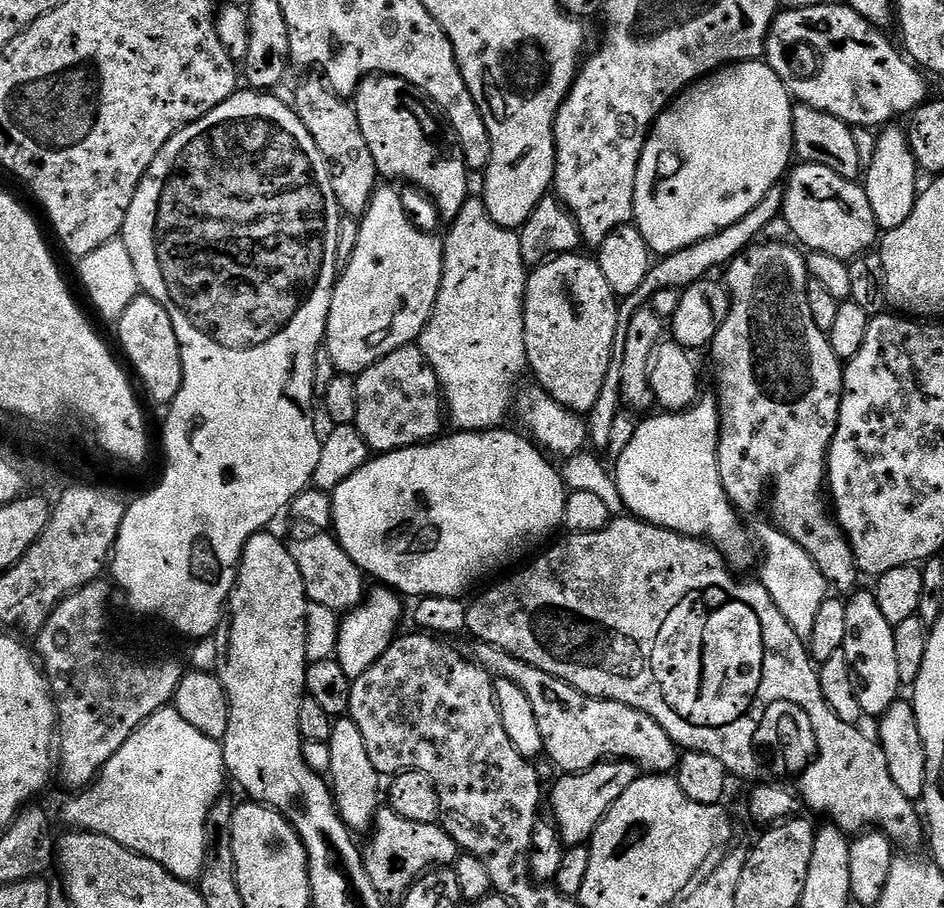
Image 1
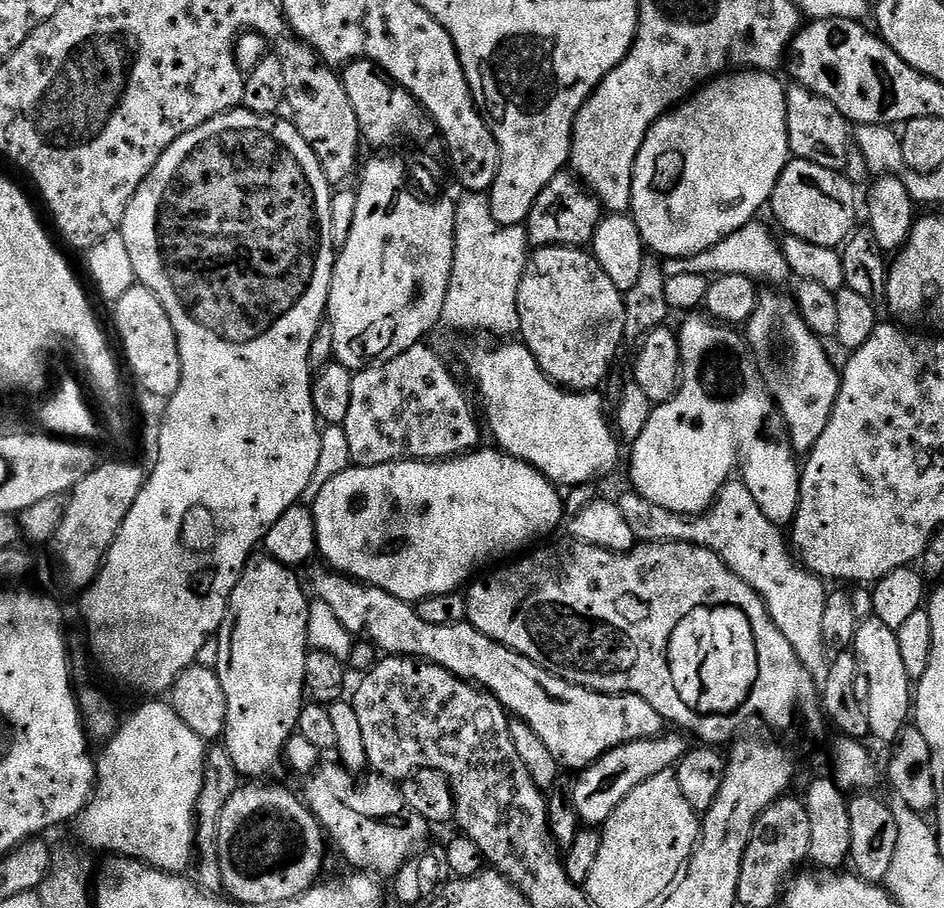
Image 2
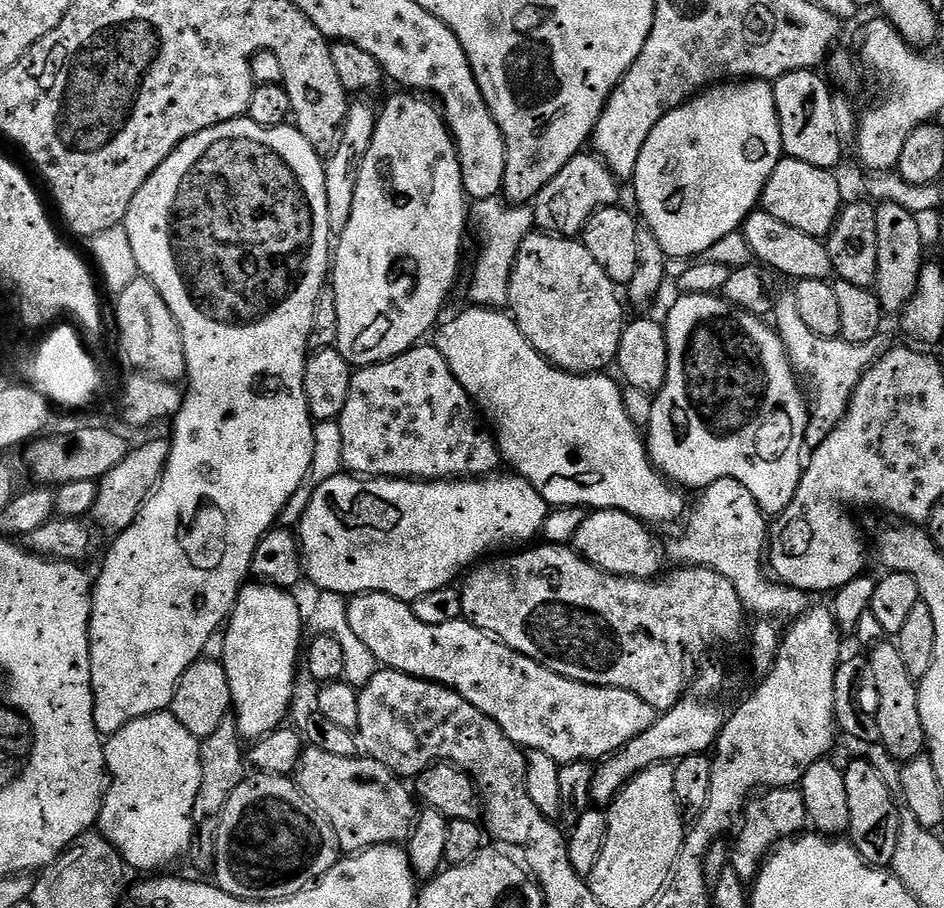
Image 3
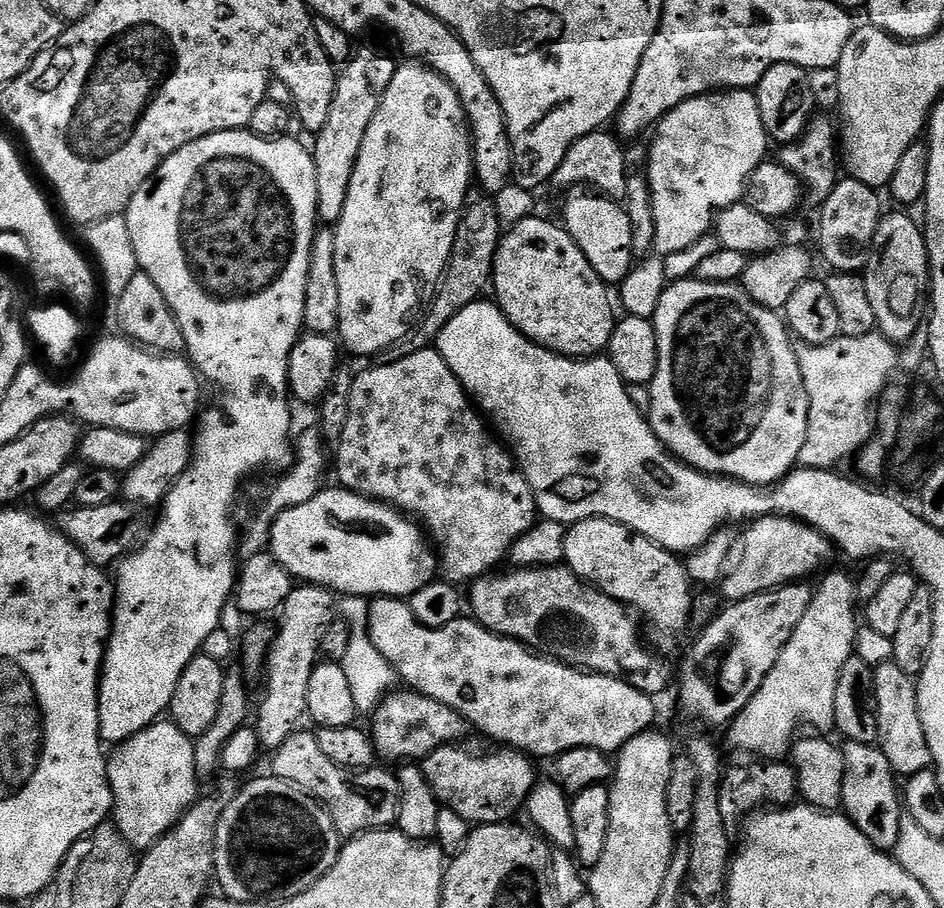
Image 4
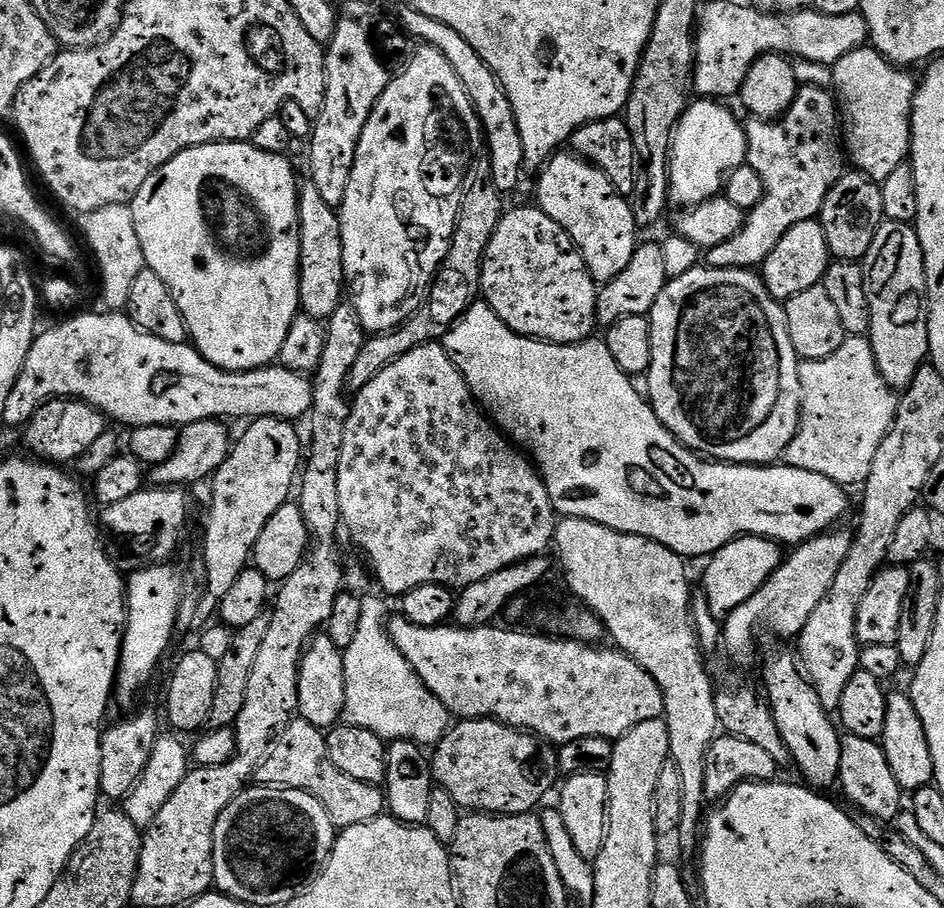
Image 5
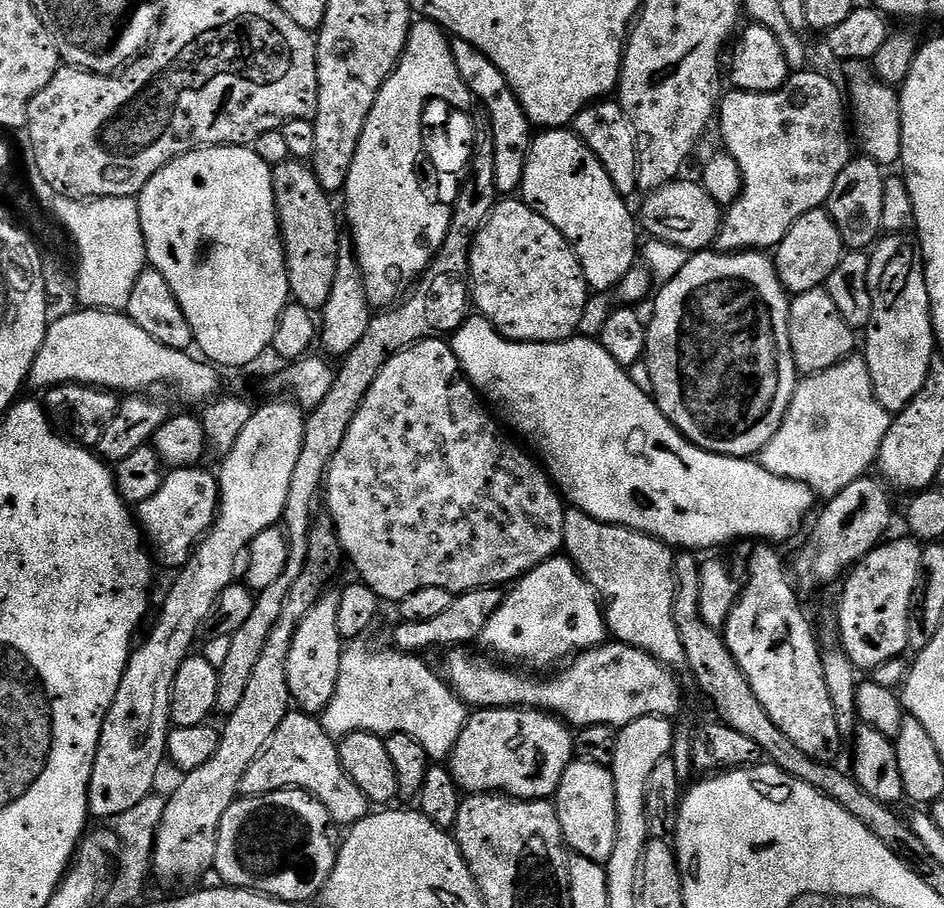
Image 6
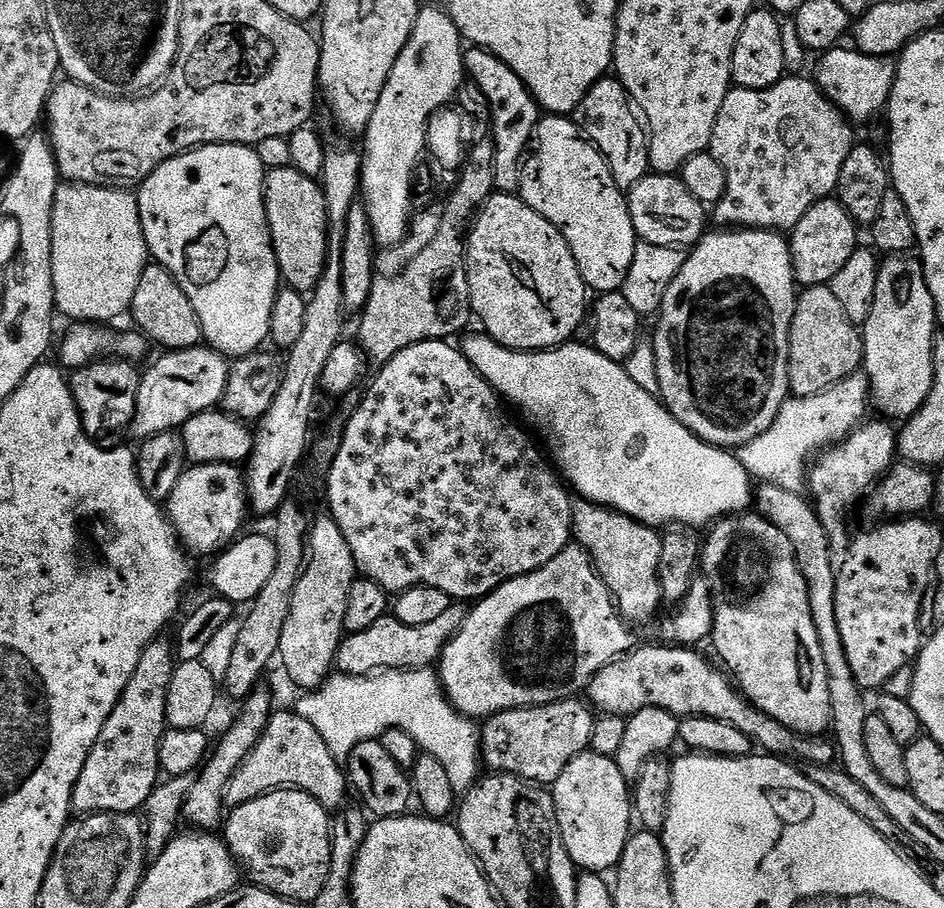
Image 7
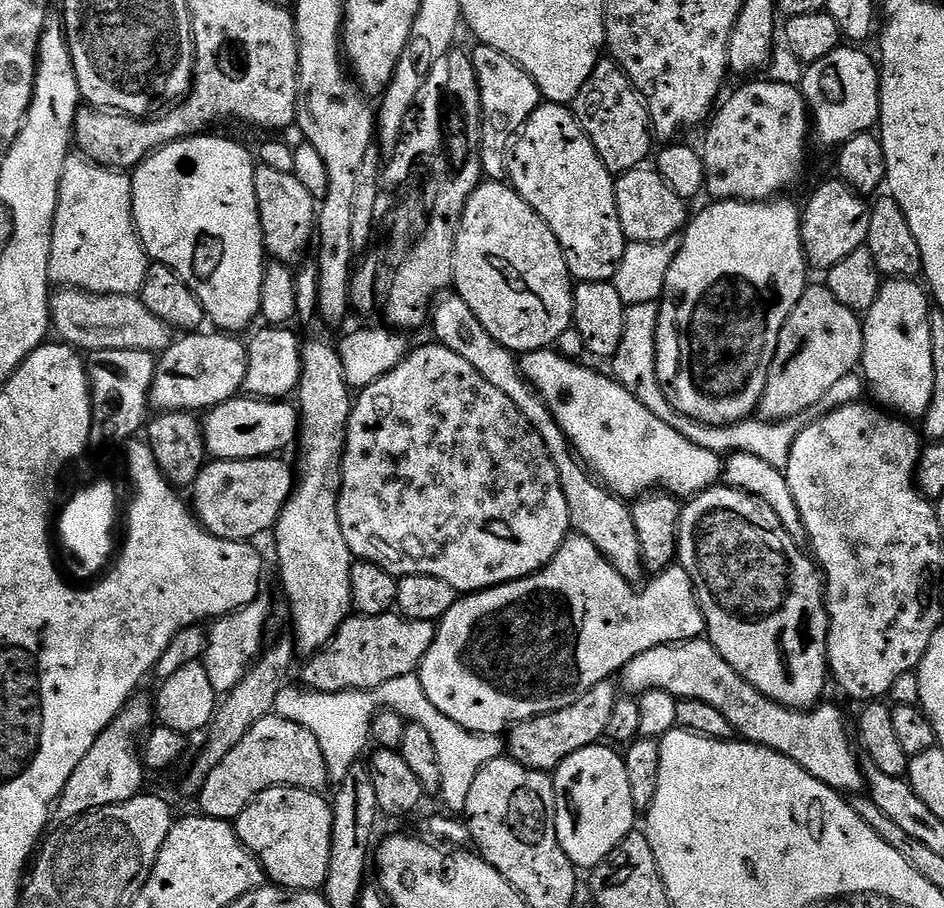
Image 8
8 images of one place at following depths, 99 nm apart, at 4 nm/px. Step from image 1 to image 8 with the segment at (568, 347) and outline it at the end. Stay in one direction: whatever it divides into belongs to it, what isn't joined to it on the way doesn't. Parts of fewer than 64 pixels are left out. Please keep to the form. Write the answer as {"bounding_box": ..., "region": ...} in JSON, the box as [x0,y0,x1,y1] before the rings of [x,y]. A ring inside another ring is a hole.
{"bounding_box":[452,182,574,354],"region":[[[485,182],[481,184],[478,190],[474,190],[470,202],[466,202],[466,210],[462,214],[460,233],[456,236],[452,282],[455,295],[460,296],[466,302],[466,306],[470,306],[470,310],[474,310],[474,318],[478,318],[478,322],[482,322],[482,326],[486,326],[486,330],[499,344],[506,346],[514,353],[523,354],[551,349],[557,343],[560,335],[573,327],[572,311],[574,310],[574,302],[572,301],[572,293],[574,291],[574,277],[564,257],[564,247],[558,242],[558,238],[554,238],[550,226],[546,226],[544,219],[516,193],[515,188],[507,183]]]}

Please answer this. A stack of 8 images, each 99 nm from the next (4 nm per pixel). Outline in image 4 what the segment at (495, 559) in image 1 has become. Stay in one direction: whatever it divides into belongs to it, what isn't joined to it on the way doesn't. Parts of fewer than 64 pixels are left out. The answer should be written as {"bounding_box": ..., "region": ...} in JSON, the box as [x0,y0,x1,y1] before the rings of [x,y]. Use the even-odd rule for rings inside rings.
{"bounding_box":[268,487,438,598],"region":[[[321,487],[318,495],[310,498],[310,502],[302,502],[302,506],[294,506],[294,510],[283,512],[268,535],[268,546],[273,559],[292,578],[305,584],[320,584],[341,597],[365,598],[407,598],[422,586],[432,583],[438,572],[438,556],[433,547],[431,550],[428,546],[429,539],[420,534],[413,519],[390,504],[351,492],[346,487],[328,487]]]}

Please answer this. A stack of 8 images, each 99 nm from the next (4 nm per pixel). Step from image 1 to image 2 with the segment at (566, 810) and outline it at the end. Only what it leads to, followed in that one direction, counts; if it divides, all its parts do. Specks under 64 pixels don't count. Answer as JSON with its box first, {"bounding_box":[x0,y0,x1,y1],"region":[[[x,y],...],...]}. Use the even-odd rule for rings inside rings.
{"bounding_box":[572,731,690,826],"region":[[[679,731],[670,732],[653,736],[651,740],[619,744],[614,750],[602,754],[575,777],[572,786],[574,806],[580,815],[581,825],[603,826],[610,814],[614,814],[618,802],[622,802],[626,794],[634,790],[634,786],[646,782],[646,778],[654,778],[654,774],[662,774],[662,770],[675,769],[676,763],[688,752],[690,744]]]}

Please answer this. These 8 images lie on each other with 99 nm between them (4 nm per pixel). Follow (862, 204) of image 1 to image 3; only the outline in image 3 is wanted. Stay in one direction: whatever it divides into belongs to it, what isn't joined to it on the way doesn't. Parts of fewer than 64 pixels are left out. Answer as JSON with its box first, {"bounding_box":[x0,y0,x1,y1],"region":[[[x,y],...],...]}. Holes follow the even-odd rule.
{"bounding_box":[763,158,842,237],"region":[[[782,158],[774,166],[764,186],[763,211],[778,218],[778,222],[786,222],[786,226],[794,226],[794,230],[802,230],[802,234],[827,237],[842,207],[840,184],[832,175],[827,168]]]}

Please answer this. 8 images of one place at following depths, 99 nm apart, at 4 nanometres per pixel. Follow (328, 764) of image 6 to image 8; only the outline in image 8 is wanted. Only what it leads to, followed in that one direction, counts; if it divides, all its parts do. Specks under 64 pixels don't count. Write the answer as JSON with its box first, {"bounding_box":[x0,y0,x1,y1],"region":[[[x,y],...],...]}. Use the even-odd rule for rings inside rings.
{"bounding_box":[198,714,329,822],"region":[[[273,714],[254,722],[250,734],[206,778],[198,797],[199,811],[215,820],[232,822],[255,796],[271,788],[301,788],[323,793],[329,784],[326,760],[314,734],[296,722]]]}

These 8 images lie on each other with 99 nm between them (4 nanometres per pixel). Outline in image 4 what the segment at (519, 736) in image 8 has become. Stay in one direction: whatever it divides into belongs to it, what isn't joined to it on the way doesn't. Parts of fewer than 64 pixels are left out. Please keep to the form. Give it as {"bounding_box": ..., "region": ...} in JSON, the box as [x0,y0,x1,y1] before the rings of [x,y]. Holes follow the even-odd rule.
{"bounding_box":[422,744,538,826],"region":[[[447,744],[424,757],[422,767],[430,790],[434,790],[443,807],[466,818],[469,826],[509,823],[515,817],[512,815],[527,805],[530,790],[536,785],[538,773],[532,765],[535,763],[525,753],[515,750],[500,750],[497,756],[483,760],[460,747],[464,746]]]}

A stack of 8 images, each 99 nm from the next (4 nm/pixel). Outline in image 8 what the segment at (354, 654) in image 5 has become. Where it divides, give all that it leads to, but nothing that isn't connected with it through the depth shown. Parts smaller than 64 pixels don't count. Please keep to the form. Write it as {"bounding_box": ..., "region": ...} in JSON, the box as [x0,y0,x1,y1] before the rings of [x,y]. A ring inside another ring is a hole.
{"bounding_box":[274,674,506,813],"region":[[[416,674],[391,678],[372,691],[326,693],[286,686],[278,690],[274,712],[314,734],[318,746],[322,748],[322,758],[326,760],[328,779],[333,785],[339,786],[346,774],[350,774],[353,766],[365,755],[364,747],[369,747],[372,735],[372,719],[381,710],[397,712],[407,723],[422,726],[430,733],[434,750],[438,750],[438,767],[444,779],[442,801],[449,808],[445,808],[449,813],[463,813],[470,786],[474,778],[478,778],[478,770],[505,755],[506,744],[500,736],[480,736],[477,732],[458,726],[456,722],[450,722],[450,718],[446,718],[446,714],[442,714],[442,710],[438,710],[430,698],[426,698],[426,690],[422,690],[422,682]]]}

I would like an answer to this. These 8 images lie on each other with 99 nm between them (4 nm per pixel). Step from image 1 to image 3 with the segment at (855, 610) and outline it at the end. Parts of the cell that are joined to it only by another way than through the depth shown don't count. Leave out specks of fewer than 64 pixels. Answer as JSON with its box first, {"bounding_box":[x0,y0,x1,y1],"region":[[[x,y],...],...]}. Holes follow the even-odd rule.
{"bounding_box":[866,642,926,762],"region":[[[881,642],[871,652],[872,657],[867,657],[866,664],[870,672],[872,668],[872,680],[876,683],[874,715],[880,731],[880,743],[894,759],[901,762],[913,760],[926,748],[917,681],[912,680],[910,674],[906,674],[906,665],[902,663],[902,654],[898,654],[895,643]]]}

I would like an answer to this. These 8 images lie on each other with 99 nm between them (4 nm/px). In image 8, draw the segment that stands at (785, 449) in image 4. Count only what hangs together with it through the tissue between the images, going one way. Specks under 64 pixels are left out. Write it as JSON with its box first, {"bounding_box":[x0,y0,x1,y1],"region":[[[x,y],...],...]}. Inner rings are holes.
{"bounding_box":[657,198,810,428],"region":[[[773,198],[767,202],[745,202],[742,200],[721,200],[719,202],[709,203],[709,208],[704,208],[700,213],[695,213],[694,219],[687,225],[686,231],[683,233],[680,240],[680,249],[677,252],[677,256],[673,260],[673,264],[670,266],[669,273],[666,274],[666,282],[662,299],[659,301],[660,318],[657,324],[657,374],[660,379],[660,385],[664,392],[670,393],[670,399],[672,401],[672,407],[675,411],[688,416],[692,420],[696,420],[699,424],[705,425],[709,428],[726,428],[733,424],[739,424],[741,420],[749,419],[759,409],[760,400],[764,397],[764,391],[768,385],[768,379],[770,378],[770,370],[772,369],[772,363],[776,357],[776,351],[778,350],[778,338],[782,334],[782,326],[786,326],[786,322],[790,318],[790,314],[794,310],[794,306],[798,306],[798,302],[802,298],[805,288],[810,283],[810,265],[806,257],[804,257],[804,233],[802,231],[802,212],[801,209],[796,209],[790,201],[784,200],[788,198]]]}

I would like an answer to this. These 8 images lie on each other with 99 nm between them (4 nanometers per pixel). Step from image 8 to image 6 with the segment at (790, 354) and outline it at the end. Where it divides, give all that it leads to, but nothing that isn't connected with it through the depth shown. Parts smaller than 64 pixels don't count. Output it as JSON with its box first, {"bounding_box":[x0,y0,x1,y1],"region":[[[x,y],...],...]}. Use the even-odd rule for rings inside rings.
{"bounding_box":[788,287,858,376],"region":[[[827,287],[795,293],[788,306],[788,337],[790,350],[796,363],[797,373],[816,376],[822,370],[834,366],[853,355],[858,348],[857,333],[848,325],[846,318],[834,306]]]}

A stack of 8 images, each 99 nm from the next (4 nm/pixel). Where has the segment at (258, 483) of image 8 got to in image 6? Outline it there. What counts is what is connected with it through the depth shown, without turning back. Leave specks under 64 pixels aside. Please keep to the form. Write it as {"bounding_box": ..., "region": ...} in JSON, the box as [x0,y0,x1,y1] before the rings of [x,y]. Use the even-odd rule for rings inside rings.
{"bounding_box":[135,466,220,570],"region":[[[204,466],[173,468],[165,475],[162,486],[154,498],[146,498],[135,509],[144,539],[150,545],[155,563],[164,568],[179,570],[192,557],[196,545],[212,528],[216,514],[220,511],[220,482],[215,471],[207,472]]]}

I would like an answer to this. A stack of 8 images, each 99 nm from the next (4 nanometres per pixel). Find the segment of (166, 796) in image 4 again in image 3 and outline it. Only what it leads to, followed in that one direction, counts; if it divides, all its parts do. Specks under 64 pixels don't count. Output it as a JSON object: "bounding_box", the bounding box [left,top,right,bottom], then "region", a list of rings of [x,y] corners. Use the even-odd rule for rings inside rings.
{"bounding_box":[98,711,202,874],"region":[[[171,711],[150,714],[149,716],[138,718],[134,722],[130,722],[126,726],[122,726],[122,730],[118,730],[114,735],[107,737],[104,745],[104,757],[108,763],[110,783],[98,821],[100,835],[105,836],[120,851],[120,856],[129,869],[137,868],[140,872],[148,872],[144,874],[155,873],[152,872],[155,868],[164,868],[167,864],[174,863],[179,856],[187,857],[192,846],[192,811],[194,810],[194,798],[198,798],[198,786],[202,786],[200,741],[197,740],[196,736],[190,734],[190,730],[186,730],[186,726],[182,726],[182,722],[178,722],[178,718],[174,718]]]}

